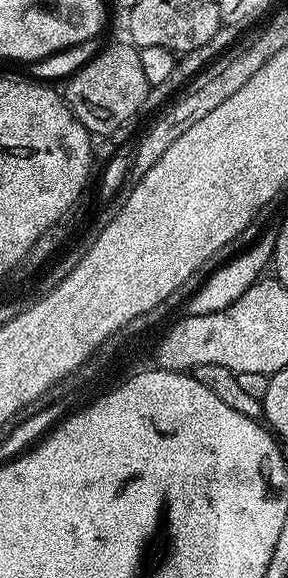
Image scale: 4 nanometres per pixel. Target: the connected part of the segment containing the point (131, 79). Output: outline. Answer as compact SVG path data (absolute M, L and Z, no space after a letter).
M124 42L118 43L117 46L105 45L67 79L68 87L63 87L62 90L74 117L93 136L111 136L120 126L128 126L131 118L145 109L143 100L146 99L149 85L146 75L142 72L140 51L135 45Z

